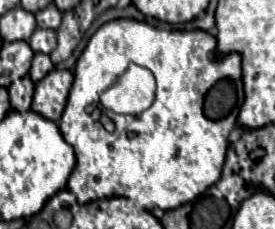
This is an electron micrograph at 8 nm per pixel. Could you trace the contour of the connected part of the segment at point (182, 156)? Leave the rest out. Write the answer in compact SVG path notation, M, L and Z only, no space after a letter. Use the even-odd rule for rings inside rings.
M116 18L102 24L92 34L92 38L88 40L84 52L80 54L76 62L74 84L70 88L64 114L58 122L64 140L72 144L72 148L76 150L76 168L70 174L68 190L76 194L80 204L86 204L98 198L124 196L144 210L152 210L152 208L174 210L174 208L180 208L182 204L194 202L204 194L206 188L210 188L220 178L220 172L226 160L226 150L230 146L228 136L238 120L236 116L238 92L232 80L222 80L222 78L242 78L240 62L242 62L242 56L236 52L220 54L216 46L216 38L204 30L182 30L182 32L160 30L132 18ZM128 62L148 68L156 78L154 102L148 110L140 114L116 114L112 110L106 110L100 102L100 92L112 86L116 76L120 76L128 68ZM102 114L106 114L114 122L112 134L108 134L102 128L100 124Z

